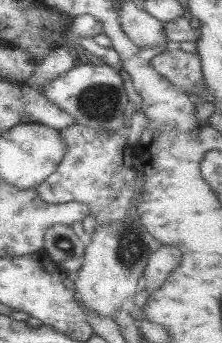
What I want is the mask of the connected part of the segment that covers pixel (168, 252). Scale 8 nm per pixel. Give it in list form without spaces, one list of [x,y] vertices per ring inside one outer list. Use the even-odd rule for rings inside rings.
[[[159,245],[147,257],[145,266],[142,270],[143,290],[147,293],[159,288],[160,284],[177,268],[181,260],[181,254],[173,246]]]

